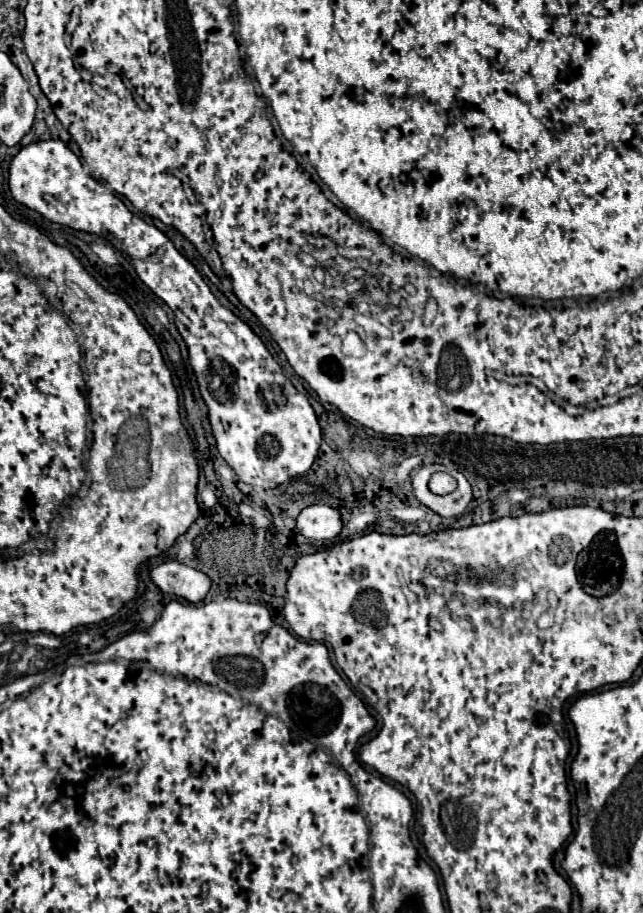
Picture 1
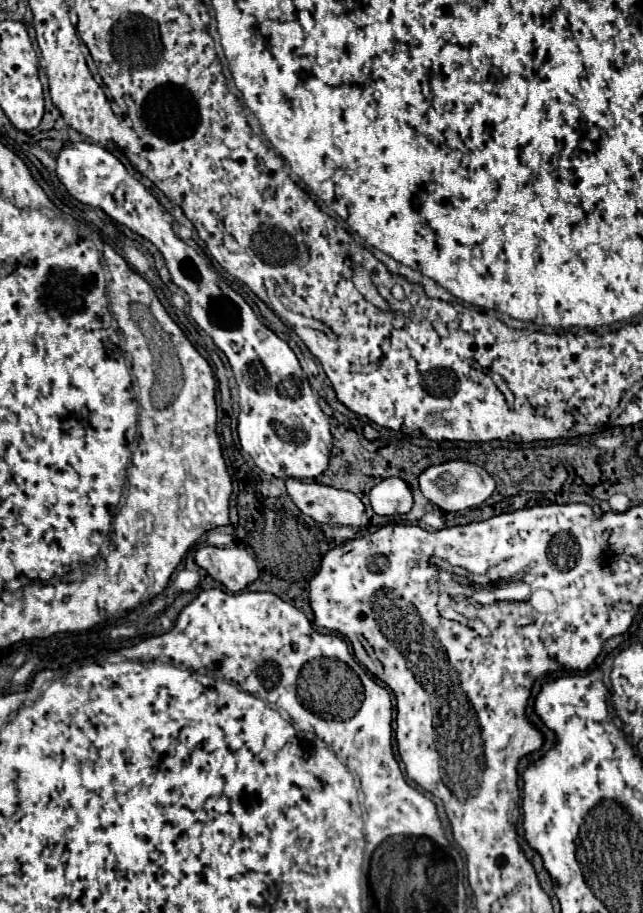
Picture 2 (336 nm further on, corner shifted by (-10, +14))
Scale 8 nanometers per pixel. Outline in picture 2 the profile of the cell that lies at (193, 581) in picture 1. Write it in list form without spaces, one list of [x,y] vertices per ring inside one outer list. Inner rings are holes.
[[[201,547],[195,553],[195,561],[229,591],[243,591],[259,579],[253,555],[241,547]]]

